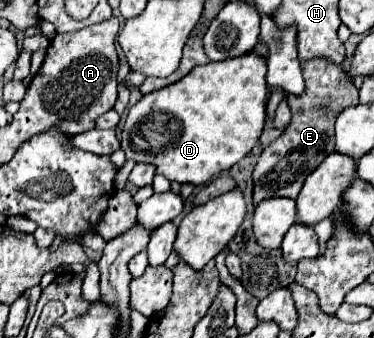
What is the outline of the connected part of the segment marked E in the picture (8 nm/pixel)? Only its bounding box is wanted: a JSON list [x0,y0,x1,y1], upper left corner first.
[254,57,358,203]

